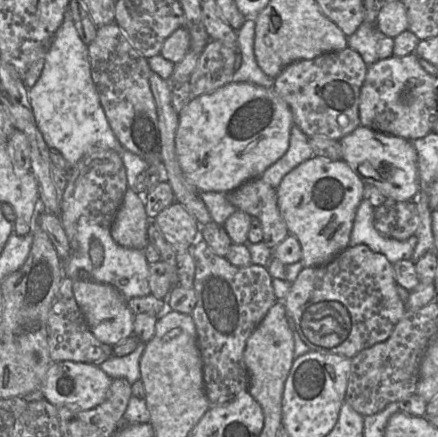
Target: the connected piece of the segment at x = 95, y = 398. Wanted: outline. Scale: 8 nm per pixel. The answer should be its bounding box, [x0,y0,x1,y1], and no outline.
[41,362,112,411]

